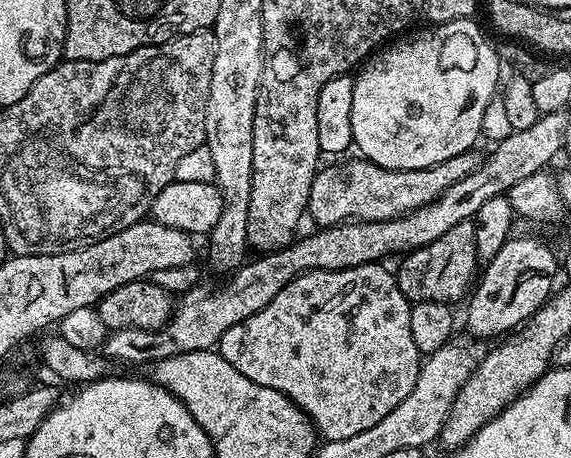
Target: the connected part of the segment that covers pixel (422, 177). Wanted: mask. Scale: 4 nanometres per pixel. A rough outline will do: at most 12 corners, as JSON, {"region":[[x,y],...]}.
{"region":[[473,149],[391,171],[363,157],[321,166],[317,228],[397,219],[478,170]]}

